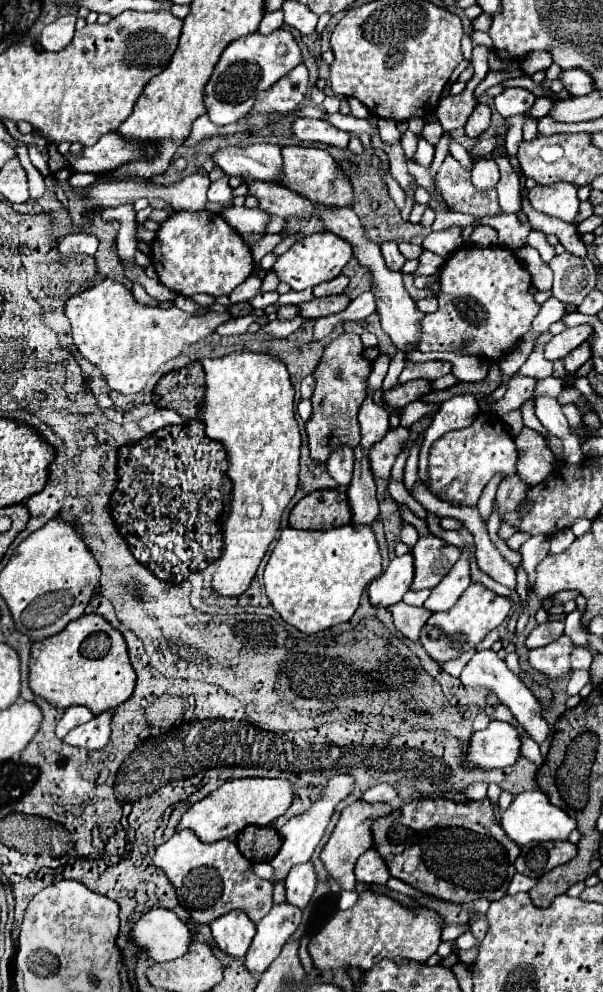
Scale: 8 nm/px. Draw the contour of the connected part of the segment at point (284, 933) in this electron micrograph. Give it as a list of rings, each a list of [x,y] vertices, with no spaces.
[[[283,902],[283,904],[275,904],[271,908],[271,912],[257,924],[257,934],[247,950],[247,958],[245,958],[245,966],[251,974],[263,974],[269,964],[277,958],[277,954],[281,954],[281,946],[285,946],[285,942],[291,938],[291,934],[297,930],[301,922],[301,908],[297,906],[289,906],[289,902]]]

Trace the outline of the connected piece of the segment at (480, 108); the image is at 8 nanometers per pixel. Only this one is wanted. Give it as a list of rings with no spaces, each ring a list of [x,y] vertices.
[[[479,102],[475,106],[475,110],[473,110],[473,114],[469,116],[467,124],[465,124],[465,134],[477,138],[481,132],[485,132],[485,128],[489,126],[489,122],[491,122],[491,108],[487,104]]]

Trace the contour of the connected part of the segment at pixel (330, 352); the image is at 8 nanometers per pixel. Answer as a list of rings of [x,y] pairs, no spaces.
[[[345,332],[325,346],[323,356],[313,372],[315,376],[315,392],[311,396],[313,416],[307,422],[307,434],[309,434],[311,456],[319,462],[325,462],[337,446],[347,444],[355,448],[359,442],[357,410],[367,396],[365,386],[367,386],[367,376],[371,372],[371,362],[363,358],[363,350],[365,346],[361,344],[361,338],[357,334]]]

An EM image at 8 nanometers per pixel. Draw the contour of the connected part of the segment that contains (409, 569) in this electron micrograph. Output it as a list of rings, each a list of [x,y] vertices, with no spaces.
[[[413,554],[397,556],[389,562],[389,568],[369,584],[369,598],[373,606],[391,608],[403,598],[413,584]]]

